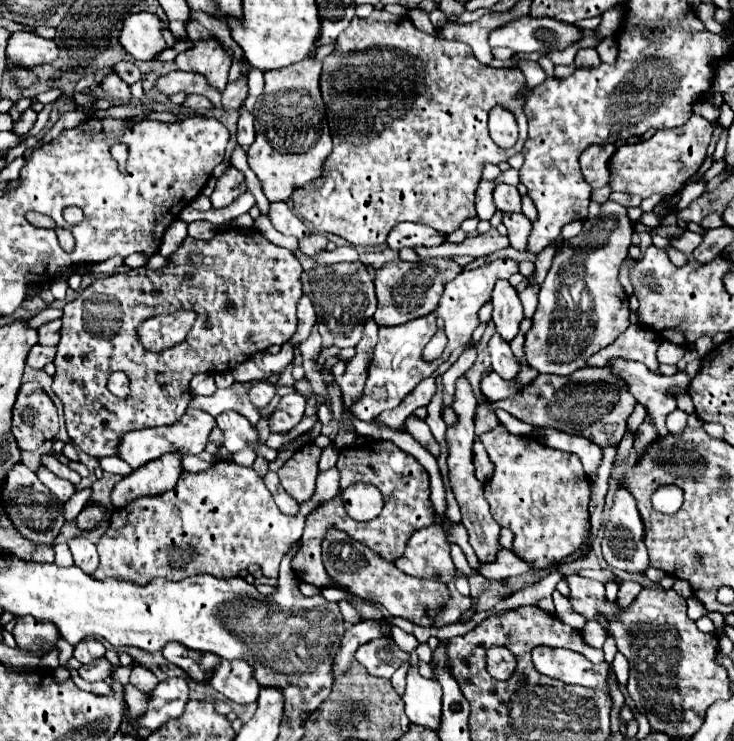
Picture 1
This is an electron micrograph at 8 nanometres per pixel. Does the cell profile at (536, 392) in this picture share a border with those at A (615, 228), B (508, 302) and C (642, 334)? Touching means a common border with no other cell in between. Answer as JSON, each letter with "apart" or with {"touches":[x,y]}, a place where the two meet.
{"A":{"touches":[562,376]},"B":"apart","C":{"touches":[598,366]}}

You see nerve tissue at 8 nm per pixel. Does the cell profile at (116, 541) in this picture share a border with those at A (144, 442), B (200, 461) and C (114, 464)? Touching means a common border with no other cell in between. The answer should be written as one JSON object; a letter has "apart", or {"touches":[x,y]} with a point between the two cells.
{"A":"apart","B":{"touches":[199,471]},"C":"apart"}

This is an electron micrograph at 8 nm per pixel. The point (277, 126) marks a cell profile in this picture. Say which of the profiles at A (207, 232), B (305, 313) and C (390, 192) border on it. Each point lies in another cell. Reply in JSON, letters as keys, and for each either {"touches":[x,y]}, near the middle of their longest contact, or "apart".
{"A":"apart","B":"apart","C":{"touches":[331,139]}}

